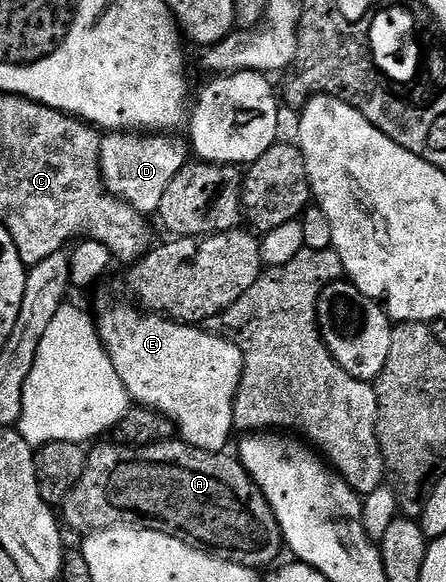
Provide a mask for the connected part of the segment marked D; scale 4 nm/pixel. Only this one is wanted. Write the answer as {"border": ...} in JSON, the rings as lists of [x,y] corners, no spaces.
{"border":[[[110,133],[100,145],[102,183],[107,192],[123,199],[142,215],[155,214],[164,201],[164,192],[172,185],[172,177],[188,162],[188,143],[185,138],[173,139],[170,133]]]}

